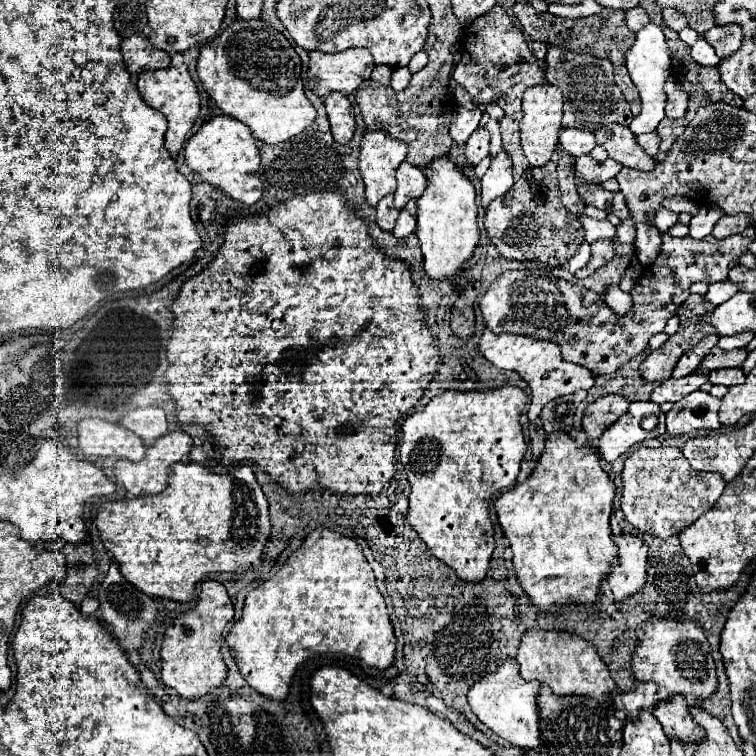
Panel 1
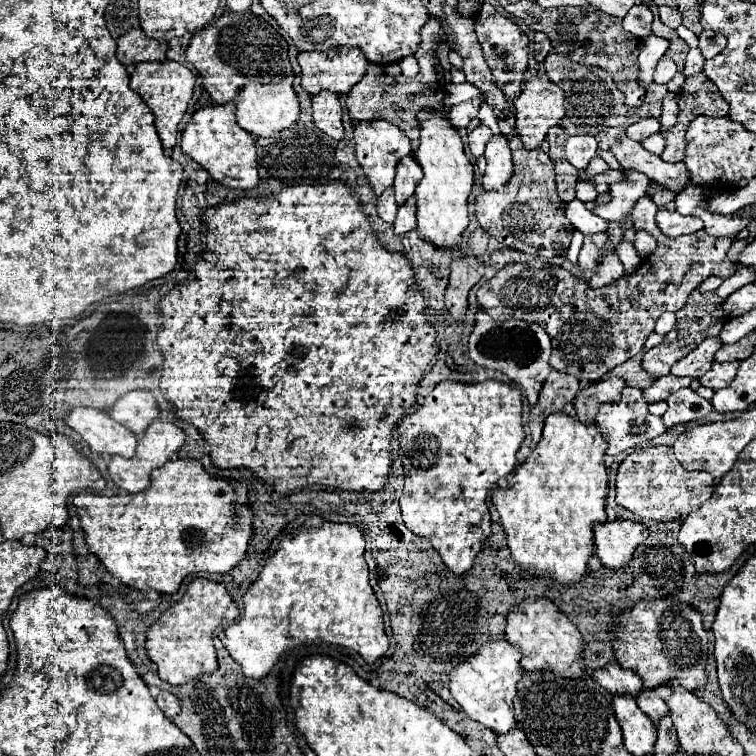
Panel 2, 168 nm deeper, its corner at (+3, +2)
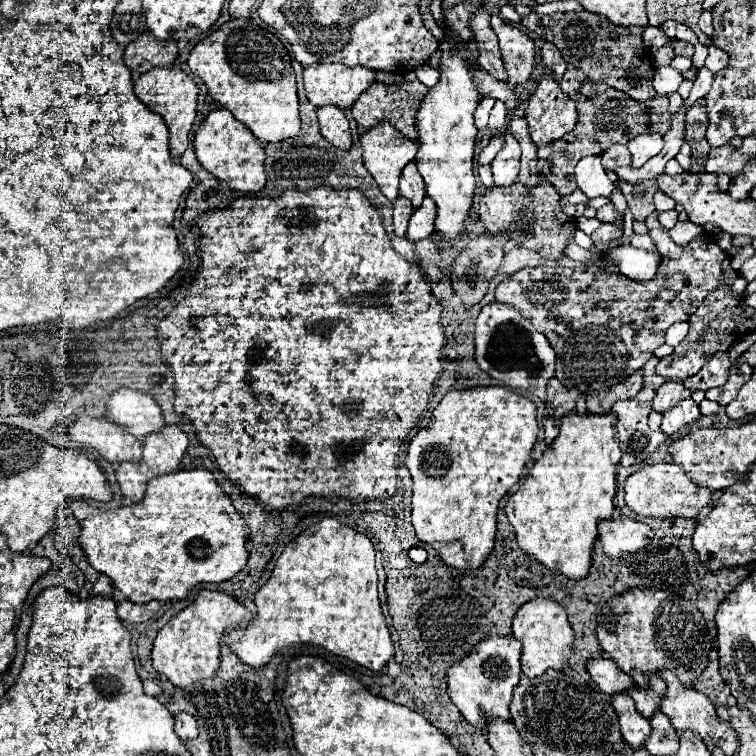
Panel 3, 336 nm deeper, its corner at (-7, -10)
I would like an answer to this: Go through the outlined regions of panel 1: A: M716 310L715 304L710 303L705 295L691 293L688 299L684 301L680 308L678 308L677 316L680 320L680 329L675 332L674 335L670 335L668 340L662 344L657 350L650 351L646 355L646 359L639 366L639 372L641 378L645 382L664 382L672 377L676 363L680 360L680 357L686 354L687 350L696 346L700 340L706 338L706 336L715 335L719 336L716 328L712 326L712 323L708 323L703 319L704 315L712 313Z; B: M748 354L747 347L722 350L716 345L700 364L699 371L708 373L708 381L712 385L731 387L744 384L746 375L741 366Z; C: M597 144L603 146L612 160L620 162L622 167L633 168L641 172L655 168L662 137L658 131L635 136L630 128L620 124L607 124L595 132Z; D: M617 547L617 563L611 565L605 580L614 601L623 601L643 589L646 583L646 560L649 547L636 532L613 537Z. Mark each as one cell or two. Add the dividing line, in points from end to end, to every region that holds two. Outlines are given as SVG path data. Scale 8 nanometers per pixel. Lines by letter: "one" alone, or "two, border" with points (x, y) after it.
A: one
B: two, border (740, 367), (722, 367), (720, 369), (712, 369), (708, 373)
C: two, border (637, 137), (636, 142), (654, 158)
D: one

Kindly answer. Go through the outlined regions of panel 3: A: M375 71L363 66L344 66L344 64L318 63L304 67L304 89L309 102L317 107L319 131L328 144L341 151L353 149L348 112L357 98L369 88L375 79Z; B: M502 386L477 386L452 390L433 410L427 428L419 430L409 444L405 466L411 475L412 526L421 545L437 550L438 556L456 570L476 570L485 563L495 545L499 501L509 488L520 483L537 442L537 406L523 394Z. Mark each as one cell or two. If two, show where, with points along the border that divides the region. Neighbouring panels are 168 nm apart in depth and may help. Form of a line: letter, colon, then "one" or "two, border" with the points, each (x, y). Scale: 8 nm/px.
A: two, border (317, 108), (320, 105), (331, 104), (337, 105), (347, 112)
B: one

